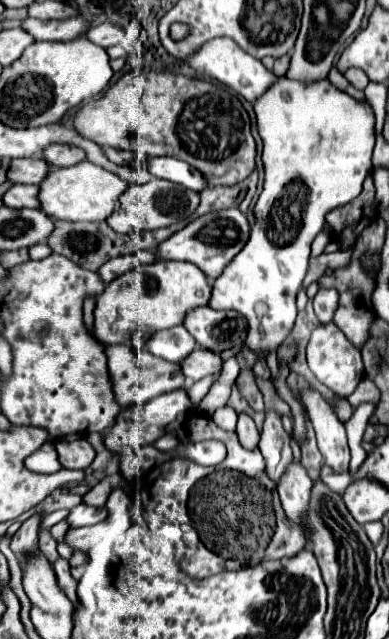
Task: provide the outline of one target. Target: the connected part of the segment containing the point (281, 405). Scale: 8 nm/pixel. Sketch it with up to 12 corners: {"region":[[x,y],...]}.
{"region":[[259,379],[265,412],[290,417],[290,406],[278,396],[271,380]]}

